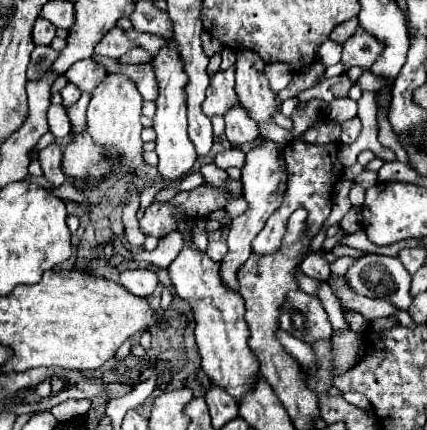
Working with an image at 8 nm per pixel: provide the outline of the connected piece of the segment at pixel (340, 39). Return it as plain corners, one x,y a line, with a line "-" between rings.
352,17
352,19
340,23
340,25
334,29
332,35
330,35
330,39
336,41
336,43
344,43
352,33
356,33
356,29
358,29
358,19

